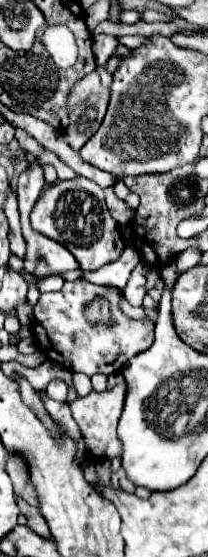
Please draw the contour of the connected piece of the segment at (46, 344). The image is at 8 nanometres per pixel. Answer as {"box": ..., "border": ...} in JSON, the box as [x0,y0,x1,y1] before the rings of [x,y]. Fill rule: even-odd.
{"box":[32,280,154,376],"border":[[[86,280],[64,282],[62,290],[42,294],[38,304],[34,306],[34,326],[32,326],[38,348],[44,352],[48,360],[58,362],[72,372],[82,372],[86,376],[94,376],[94,374],[108,376],[120,372],[134,354],[140,354],[152,346],[154,324],[148,318],[144,322],[126,318],[120,312],[118,302],[120,302],[118,290],[108,290],[106,286],[96,286]],[[94,298],[110,300],[110,326],[92,324],[86,318],[84,308]]]}

